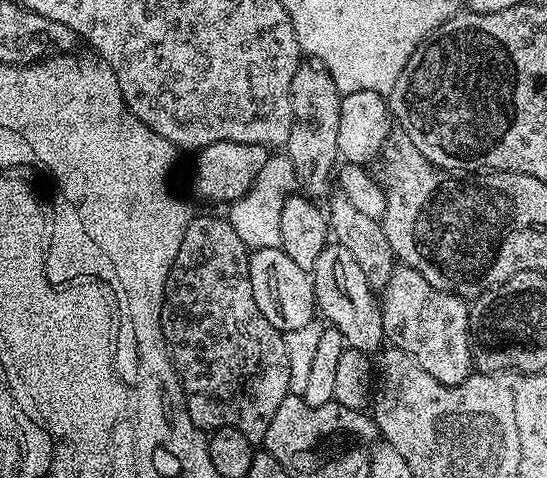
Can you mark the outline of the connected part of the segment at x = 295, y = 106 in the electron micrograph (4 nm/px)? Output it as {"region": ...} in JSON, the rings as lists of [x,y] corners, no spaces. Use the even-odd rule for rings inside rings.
{"region":[[[312,61],[301,62],[294,73],[294,81],[290,81],[292,124],[286,144],[286,154],[288,160],[294,165],[297,184],[312,197],[324,194],[327,196],[328,182],[331,179],[333,182],[334,179],[334,168],[337,166],[340,153],[338,113],[341,98],[340,90],[334,85],[328,71]],[[332,166],[334,166],[333,171]]]}

